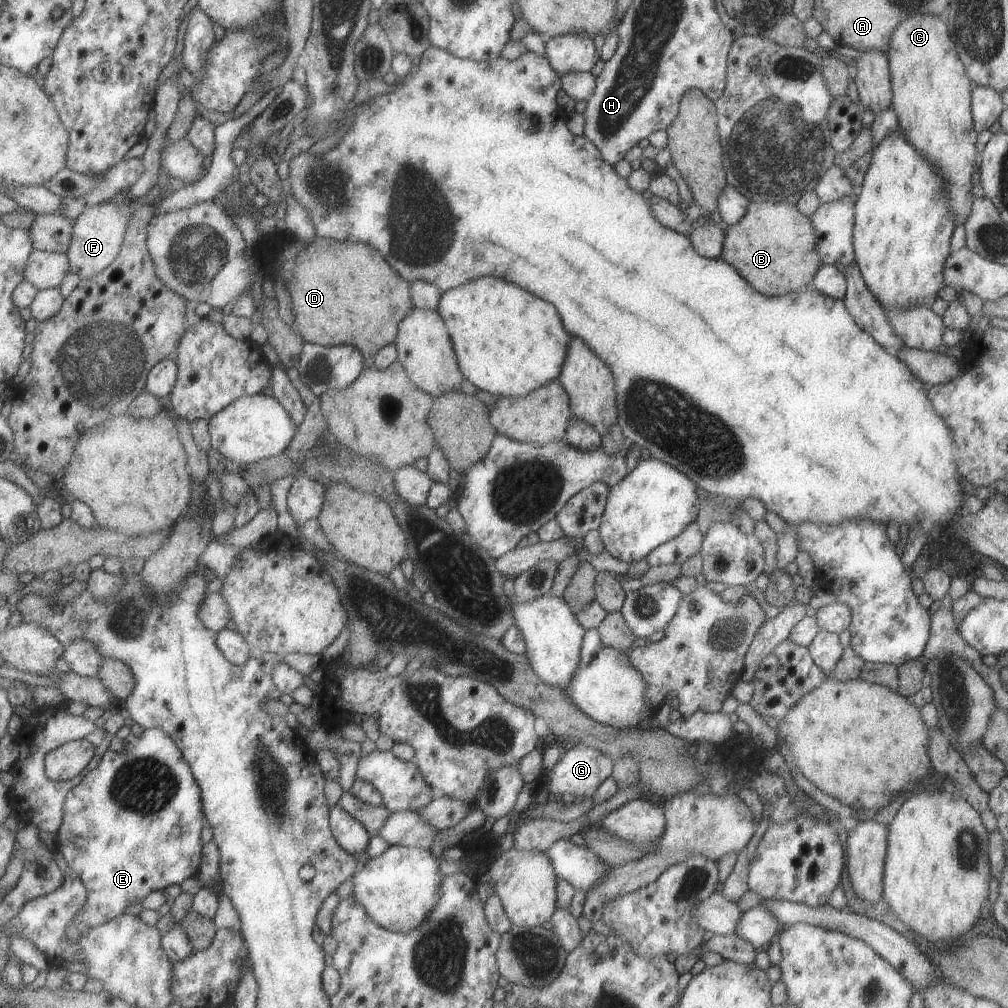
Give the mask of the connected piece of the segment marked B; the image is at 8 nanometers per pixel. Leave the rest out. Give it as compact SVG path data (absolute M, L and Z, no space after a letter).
M749 201L741 220L725 228L720 257L759 294L783 296L809 287L821 266L815 243L811 220L794 204Z

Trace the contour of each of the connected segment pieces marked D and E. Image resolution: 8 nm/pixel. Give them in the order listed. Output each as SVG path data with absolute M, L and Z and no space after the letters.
M315 237L297 258L293 280L287 289L291 296L295 327L305 343L337 346L350 344L361 349L365 358L376 357L389 344L395 344L401 324L416 307L412 283L389 264L380 250L365 242L339 242L330 238Z
M155 727L145 729L142 734L137 736L130 734L123 740L123 746L123 750L120 752L109 749L101 759L100 766L85 776L83 782L69 792L63 808L63 824L56 832L55 843L61 847L62 856L66 859L68 867L81 877L88 890L87 906L83 908L83 912L79 916L75 916L65 927L65 937L72 942L79 941L91 928L101 926L101 924L123 915L129 906L143 902L151 892L165 891L165 888L169 888L173 884L180 885L188 878L198 877L201 872L201 862L204 859L204 846L206 845L201 840L201 830L203 830L203 824L206 821L204 797L202 796L202 788L193 774L192 765L185 758L180 745L176 743L176 740L173 740L172 736L169 736L165 729Z

